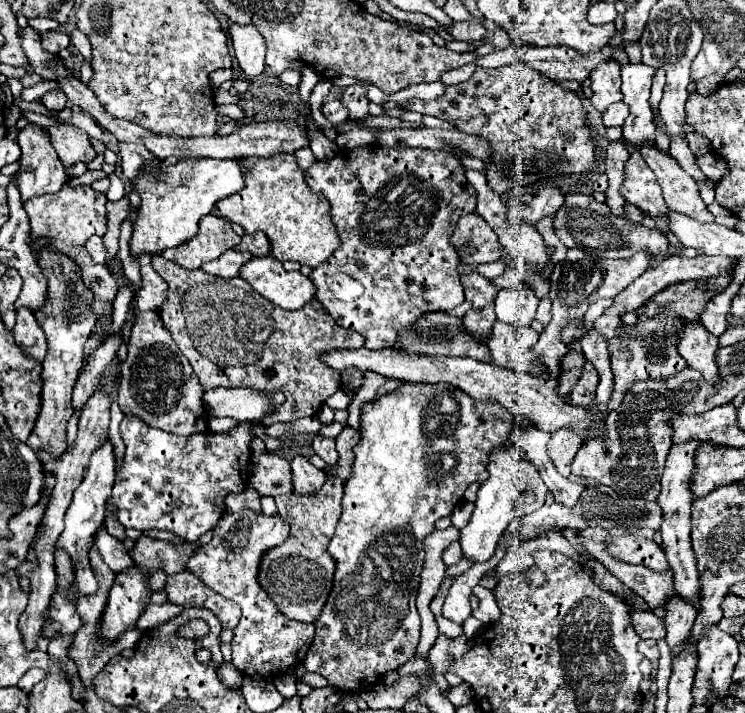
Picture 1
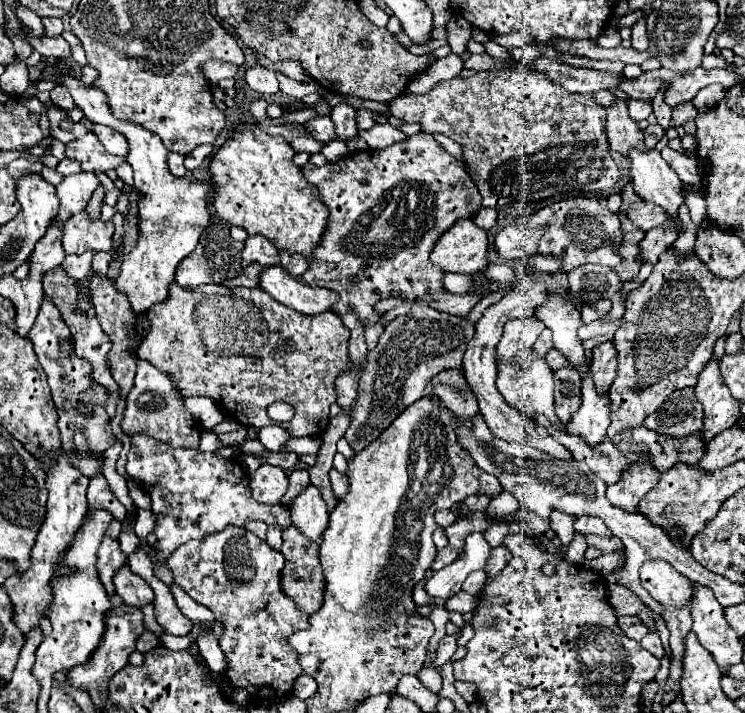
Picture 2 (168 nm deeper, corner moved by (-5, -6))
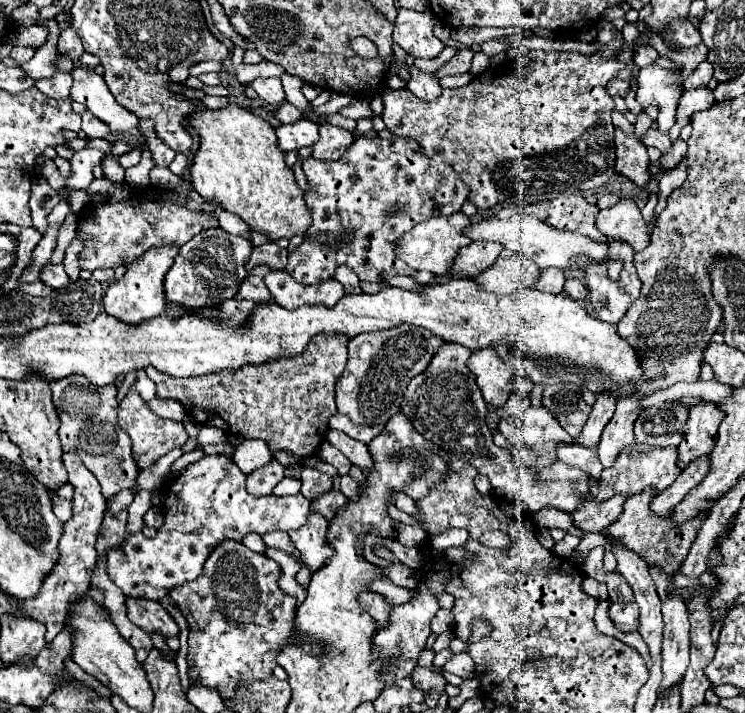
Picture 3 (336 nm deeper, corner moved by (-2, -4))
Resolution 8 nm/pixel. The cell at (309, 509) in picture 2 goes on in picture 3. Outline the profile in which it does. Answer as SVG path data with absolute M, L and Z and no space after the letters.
M311 510L307 522L289 534L295 548L301 552L301 560L311 568L311 572L319 570L319 566L325 564L327 556L331 556L331 546L327 544L325 538L327 526L329 526L327 518Z

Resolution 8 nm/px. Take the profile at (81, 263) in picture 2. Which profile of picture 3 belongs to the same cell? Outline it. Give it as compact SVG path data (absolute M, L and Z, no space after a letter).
M49 264L43 268L43 274L41 274L41 282L49 284L51 288L63 288L67 286L69 282L69 276L63 268L63 264Z

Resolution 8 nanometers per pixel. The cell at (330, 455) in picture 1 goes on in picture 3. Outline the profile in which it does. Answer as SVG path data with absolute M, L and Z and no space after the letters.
M331 488L331 490L327 490L321 498L313 500L313 502L311 502L311 508L313 508L315 512L323 514L327 520L331 520L331 516L335 516L335 512L337 512L345 502L347 502L347 496L345 496L341 490Z

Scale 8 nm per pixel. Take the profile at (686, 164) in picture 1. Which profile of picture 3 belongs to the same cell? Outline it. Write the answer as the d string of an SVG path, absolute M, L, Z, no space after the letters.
M647 66L639 72L639 90L637 90L637 102L647 106L657 106L659 116L658 128L669 131L675 124L675 108L681 96L681 80L679 72L665 70L659 66Z

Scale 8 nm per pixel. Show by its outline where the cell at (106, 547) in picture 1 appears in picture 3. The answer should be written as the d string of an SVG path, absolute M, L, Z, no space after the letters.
M127 598L127 618L147 632L161 632L165 638L177 636L179 626L169 616L169 612L155 600Z

